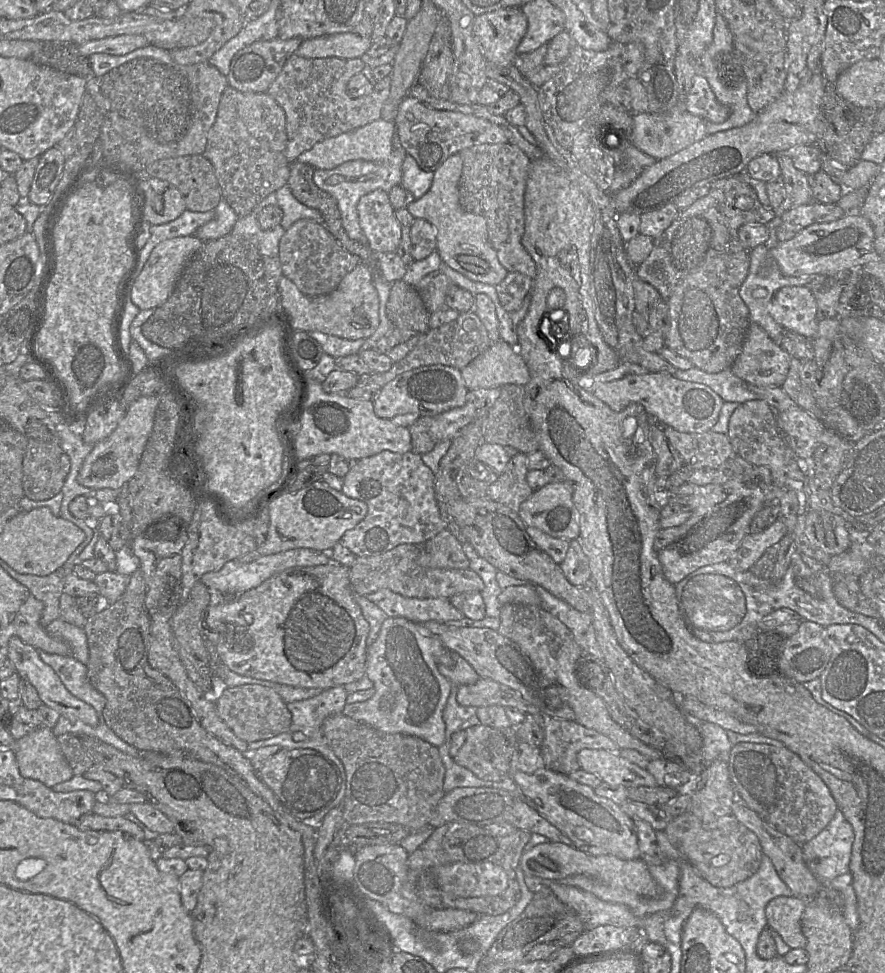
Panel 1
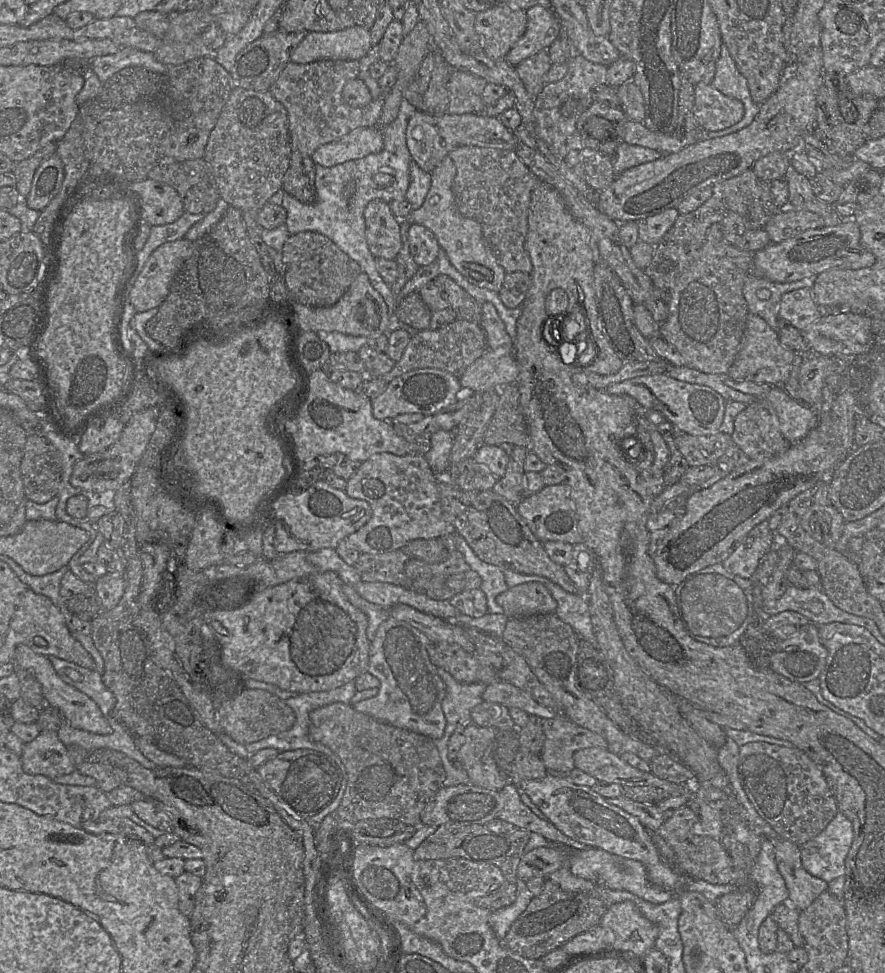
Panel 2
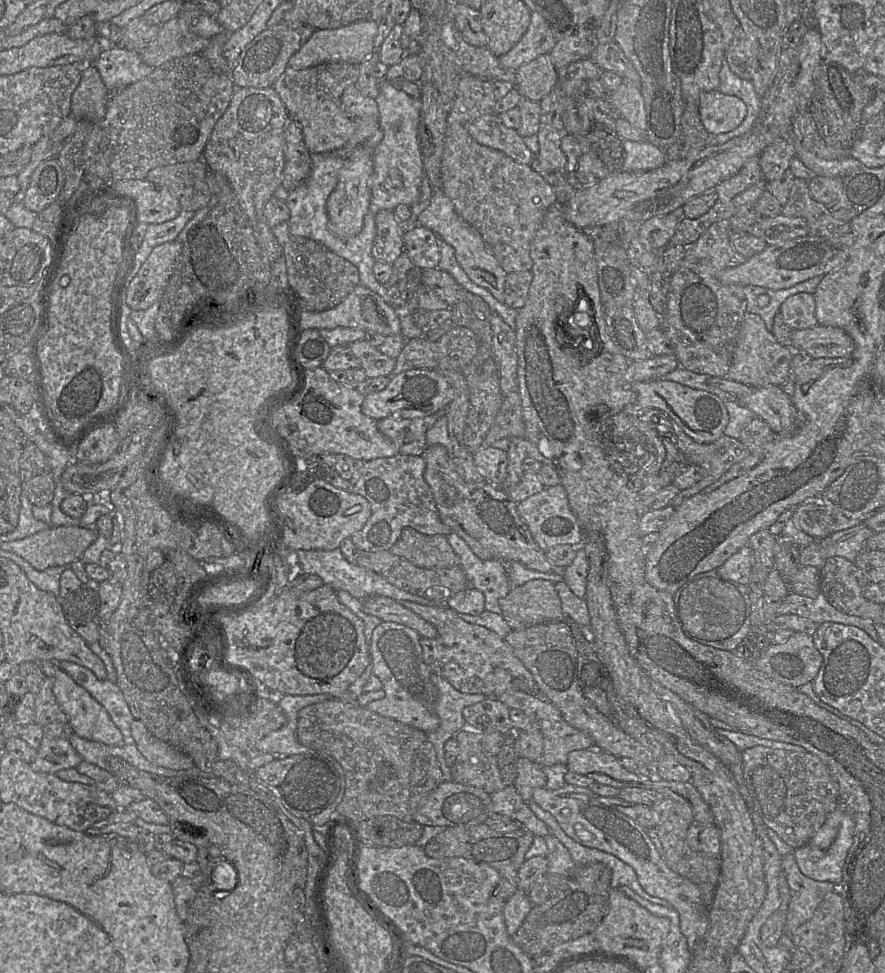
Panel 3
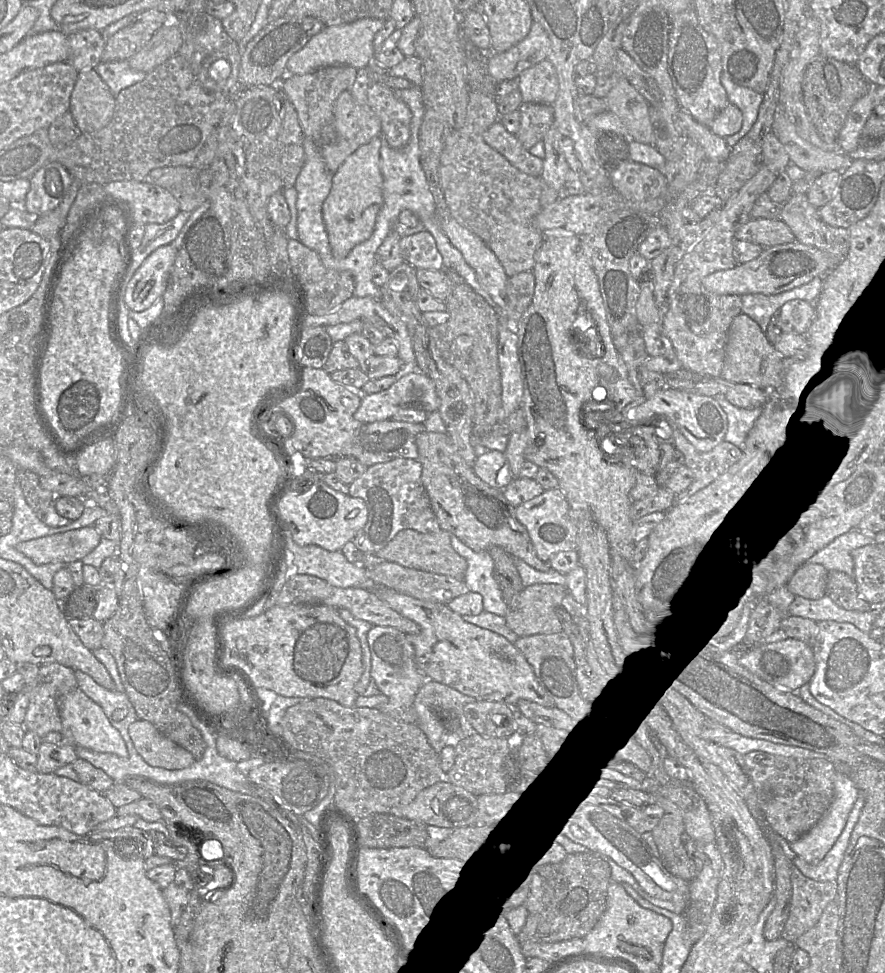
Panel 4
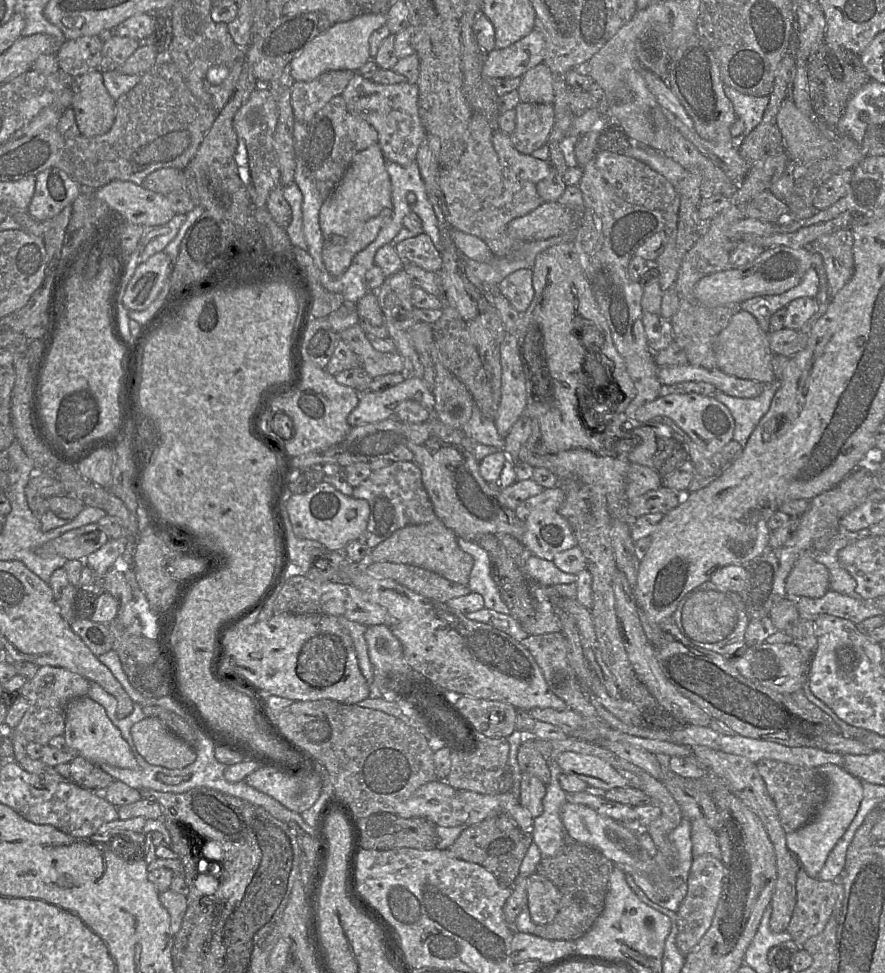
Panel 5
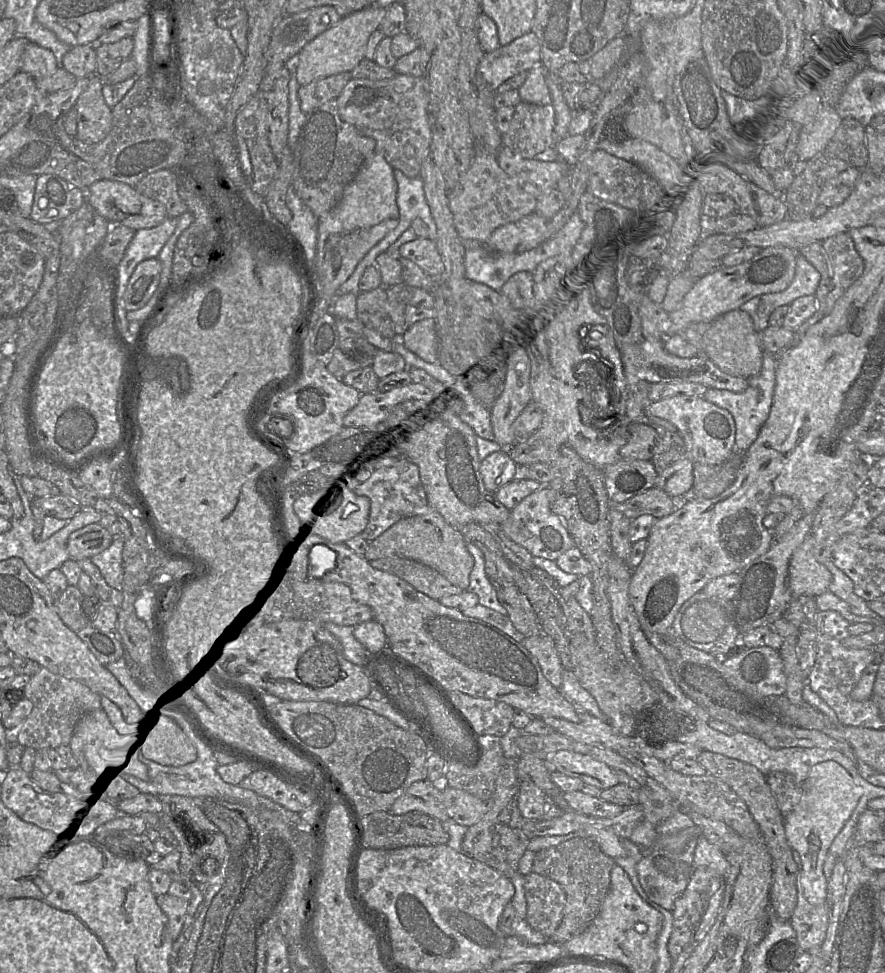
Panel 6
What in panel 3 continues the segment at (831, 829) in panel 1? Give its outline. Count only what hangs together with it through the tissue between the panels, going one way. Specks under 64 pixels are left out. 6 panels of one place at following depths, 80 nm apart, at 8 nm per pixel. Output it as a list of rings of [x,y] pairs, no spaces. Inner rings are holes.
[[[846,814],[831,846],[826,850],[811,847],[808,843],[795,849],[796,863],[806,877],[839,885],[848,851],[853,843],[855,821]]]

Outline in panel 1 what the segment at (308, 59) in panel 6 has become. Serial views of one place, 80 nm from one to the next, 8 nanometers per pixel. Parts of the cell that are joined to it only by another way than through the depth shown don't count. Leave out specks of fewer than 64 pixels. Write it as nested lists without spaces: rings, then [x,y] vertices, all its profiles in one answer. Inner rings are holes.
[[[340,33],[302,41],[295,54],[308,59],[338,57],[361,58],[372,42],[354,33]]]

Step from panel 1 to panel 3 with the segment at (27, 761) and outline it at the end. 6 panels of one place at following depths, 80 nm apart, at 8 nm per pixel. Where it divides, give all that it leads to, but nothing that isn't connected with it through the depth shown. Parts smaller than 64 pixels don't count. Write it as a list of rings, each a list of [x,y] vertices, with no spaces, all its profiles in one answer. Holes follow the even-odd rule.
[[[44,735],[30,767],[35,772],[55,774],[63,769],[76,768],[81,761],[69,739]]]

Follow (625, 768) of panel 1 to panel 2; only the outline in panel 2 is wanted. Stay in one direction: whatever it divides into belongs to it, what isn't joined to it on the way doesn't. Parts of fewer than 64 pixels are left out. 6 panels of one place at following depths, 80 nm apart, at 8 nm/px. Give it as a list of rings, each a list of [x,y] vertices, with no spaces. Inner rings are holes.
[[[584,748],[575,752],[575,768],[595,777],[599,782],[615,783],[623,787],[650,786],[661,788],[671,796],[690,797],[689,787],[675,784],[630,766],[620,755],[608,748]]]

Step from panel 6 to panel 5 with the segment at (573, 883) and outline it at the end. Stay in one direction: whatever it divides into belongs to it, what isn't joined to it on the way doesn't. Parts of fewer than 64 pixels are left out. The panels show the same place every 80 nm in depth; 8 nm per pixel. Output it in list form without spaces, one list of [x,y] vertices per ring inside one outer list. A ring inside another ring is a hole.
[[[567,842],[553,857],[542,858],[536,873],[550,880],[561,895],[560,908],[552,922],[536,925],[535,935],[546,940],[575,941],[594,924],[604,908],[608,881],[614,863],[589,845]]]

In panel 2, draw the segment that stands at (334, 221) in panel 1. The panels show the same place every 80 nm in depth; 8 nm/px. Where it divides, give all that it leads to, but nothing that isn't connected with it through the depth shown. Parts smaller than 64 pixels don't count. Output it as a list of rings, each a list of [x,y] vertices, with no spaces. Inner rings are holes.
[[[292,144],[290,164],[283,178],[282,189],[306,204],[317,200],[315,163],[311,156],[302,154],[298,149],[293,149]]]

